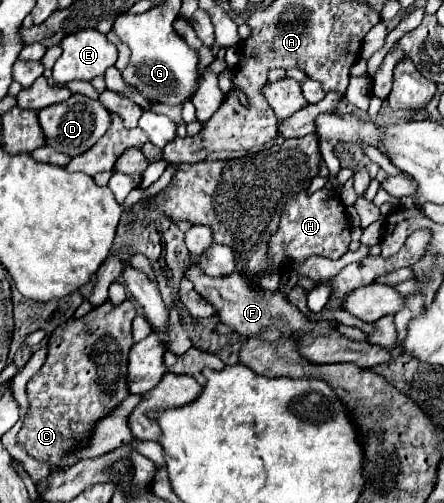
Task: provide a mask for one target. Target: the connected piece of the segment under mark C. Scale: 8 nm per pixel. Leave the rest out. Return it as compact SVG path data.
M106 300L100 308L88 312L82 318L70 318L60 324L48 338L48 358L44 366L32 376L30 384L26 384L28 392L28 412L24 416L24 424L18 432L18 444L38 462L58 464L64 456L74 452L76 446L84 446L92 434L94 424L110 414L126 396L126 368L128 368L128 352L132 342L132 320L136 316L132 300L124 300L122 304L112 304Z

